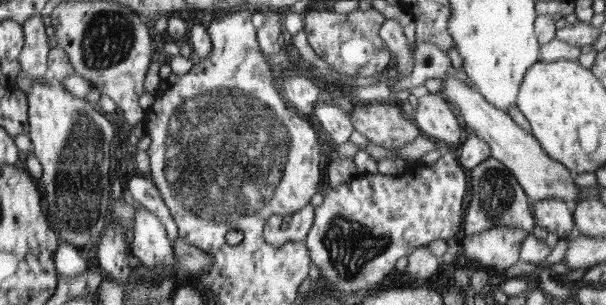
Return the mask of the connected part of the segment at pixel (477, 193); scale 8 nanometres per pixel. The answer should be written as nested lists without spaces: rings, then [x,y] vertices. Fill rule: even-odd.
[[[491,157],[471,170],[472,197],[469,198],[466,220],[463,222],[462,236],[483,233],[495,225],[519,227],[531,234],[534,218],[529,209],[528,195],[521,188],[512,172],[503,163]]]

